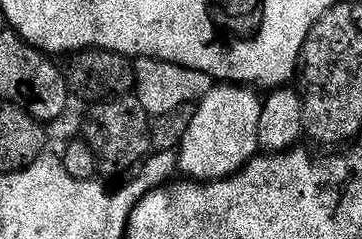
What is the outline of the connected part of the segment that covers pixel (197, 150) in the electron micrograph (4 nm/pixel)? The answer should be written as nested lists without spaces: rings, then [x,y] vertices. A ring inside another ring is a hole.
[[[220,83],[212,89],[204,98],[199,98],[200,106],[196,113],[191,114],[188,129],[180,139],[178,146],[178,169],[185,173],[185,178],[196,183],[219,181],[221,177],[231,177],[233,173],[240,172],[257,156],[258,153],[258,119],[261,114],[262,101],[256,98],[257,94],[251,88],[239,87],[231,83]]]

